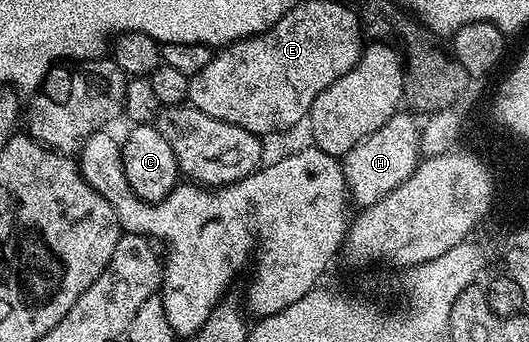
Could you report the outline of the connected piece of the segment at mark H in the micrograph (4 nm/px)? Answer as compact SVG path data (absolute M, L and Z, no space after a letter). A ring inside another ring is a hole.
M400 111L392 115L385 127L377 127L373 135L361 139L357 147L349 150L341 159L343 174L347 180L347 192L356 206L366 207L377 203L377 199L385 199L389 191L401 187L409 175L418 167L421 154L419 152L420 122L410 112Z

